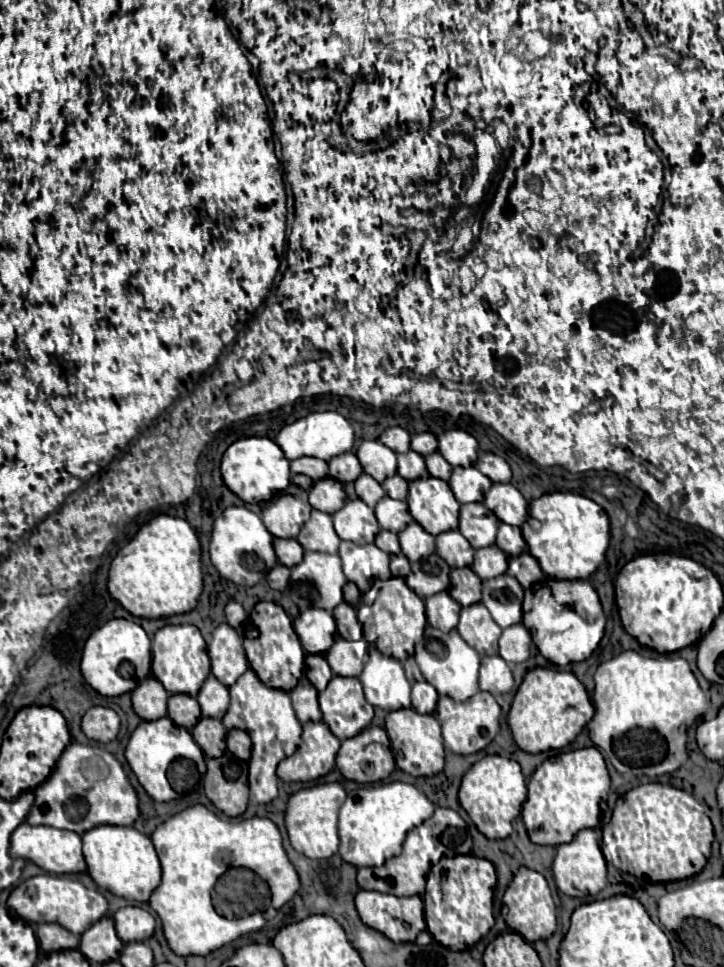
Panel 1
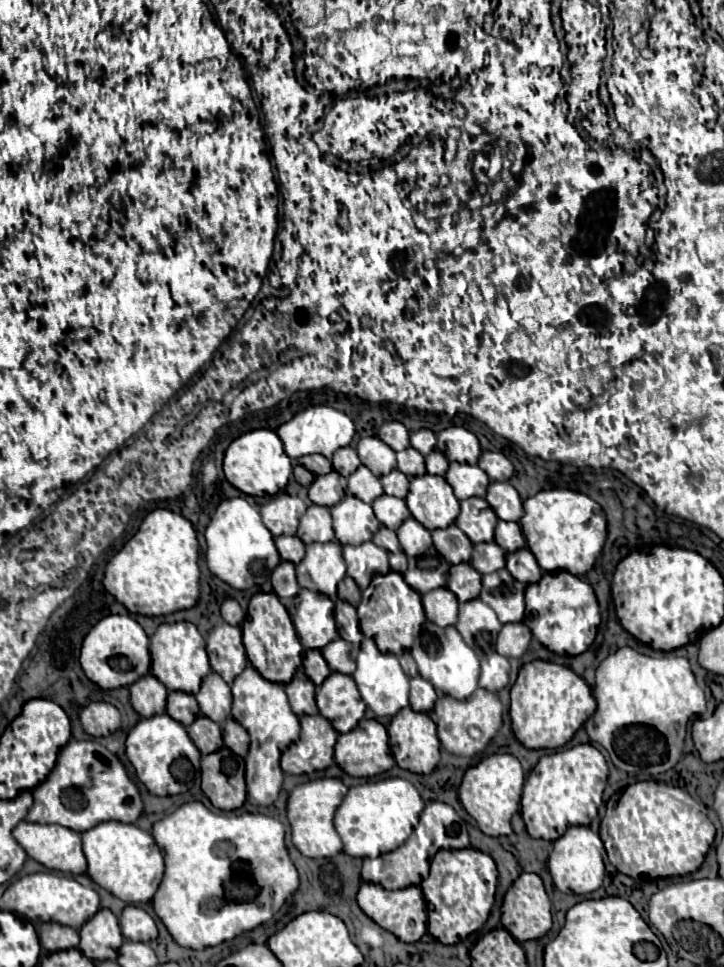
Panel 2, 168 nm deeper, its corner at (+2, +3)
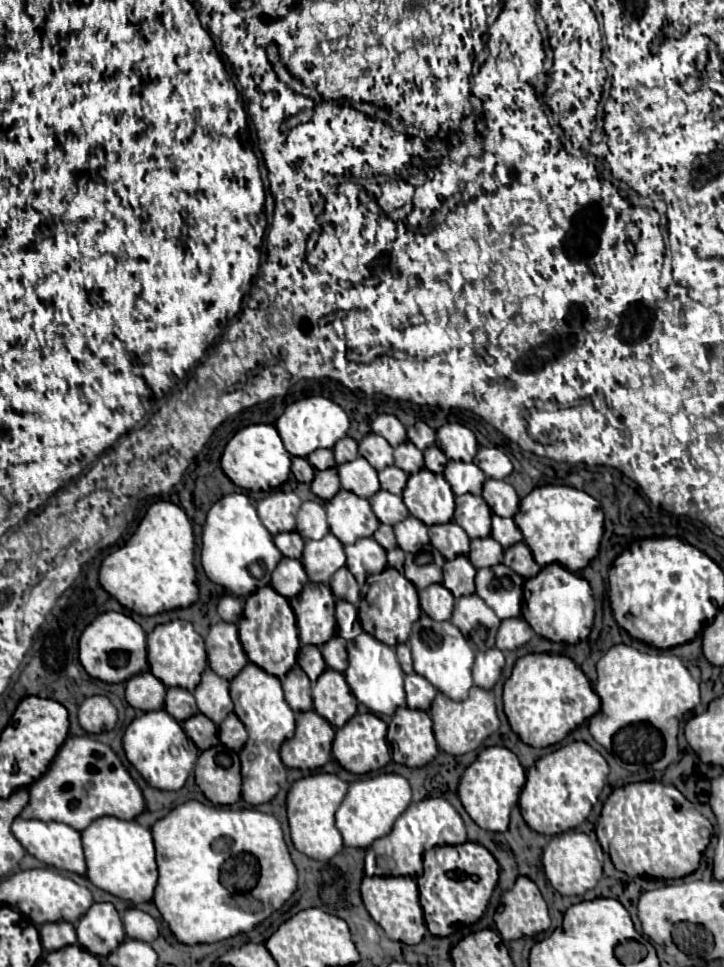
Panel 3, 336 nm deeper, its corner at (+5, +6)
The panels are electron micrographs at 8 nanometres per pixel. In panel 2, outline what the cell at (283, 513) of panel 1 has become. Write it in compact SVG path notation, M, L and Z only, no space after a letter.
M288 493L274 495L266 505L260 507L260 515L268 531L278 535L296 535L300 515L304 513L306 505L300 497L292 497Z

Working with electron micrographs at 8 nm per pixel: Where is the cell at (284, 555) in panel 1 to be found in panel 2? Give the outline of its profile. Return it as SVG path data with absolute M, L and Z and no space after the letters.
M276 537L276 547L280 557L290 563L300 563L304 557L304 543L298 537Z

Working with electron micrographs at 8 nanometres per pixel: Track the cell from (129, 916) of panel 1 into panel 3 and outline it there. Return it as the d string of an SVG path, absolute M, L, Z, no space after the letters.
M129 908L123 916L123 928L129 938L141 938L143 942L153 942L159 936L157 922L143 910Z

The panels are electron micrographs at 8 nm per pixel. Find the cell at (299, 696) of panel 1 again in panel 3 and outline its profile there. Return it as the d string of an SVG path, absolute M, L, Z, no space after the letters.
M293 666L293 670L281 680L285 700L291 706L293 712L305 712L313 710L313 700L311 700L311 682L307 674L301 670L301 666Z

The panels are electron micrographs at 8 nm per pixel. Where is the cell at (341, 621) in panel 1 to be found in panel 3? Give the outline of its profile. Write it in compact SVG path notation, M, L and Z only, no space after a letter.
M337 600L335 604L335 616L337 616L337 634L345 640L357 638L363 628L357 618L357 608L345 600Z

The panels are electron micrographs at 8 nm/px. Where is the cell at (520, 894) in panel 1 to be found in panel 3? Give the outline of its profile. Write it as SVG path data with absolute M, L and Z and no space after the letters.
M519 876L515 886L501 896L501 908L495 914L497 932L505 942L511 942L545 932L549 924L547 904L539 888L531 878Z

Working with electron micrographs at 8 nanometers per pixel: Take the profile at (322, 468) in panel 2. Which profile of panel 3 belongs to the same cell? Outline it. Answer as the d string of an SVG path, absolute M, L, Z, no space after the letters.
M315 450L313 454L307 456L309 464L315 468L315 470L327 470L327 468L333 468L335 462L333 462L333 452L331 450Z

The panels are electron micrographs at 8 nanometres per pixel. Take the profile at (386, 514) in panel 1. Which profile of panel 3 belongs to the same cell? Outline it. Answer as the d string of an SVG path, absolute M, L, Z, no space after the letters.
M379 490L371 500L369 500L375 516L383 522L383 524L397 524L401 520L405 520L409 516L407 506L403 504L403 498L397 494L389 494L387 490Z

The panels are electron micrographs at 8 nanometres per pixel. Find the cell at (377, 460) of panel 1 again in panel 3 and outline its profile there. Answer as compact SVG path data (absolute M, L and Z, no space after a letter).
M369 432L363 440L359 440L359 456L363 456L377 472L393 464L391 444L383 436L373 432Z

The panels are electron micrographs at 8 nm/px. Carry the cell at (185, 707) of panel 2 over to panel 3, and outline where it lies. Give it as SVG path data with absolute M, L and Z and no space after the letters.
M167 688L165 710L173 718L177 718L179 722L185 722L187 718L191 718L193 714L199 712L193 694L189 690L183 690L183 688Z

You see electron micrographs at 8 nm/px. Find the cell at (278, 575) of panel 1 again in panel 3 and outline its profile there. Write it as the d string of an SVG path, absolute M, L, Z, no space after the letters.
M283 558L271 574L271 586L285 598L293 598L293 594L299 594L307 582L309 578L305 574L305 568L299 560L293 558Z

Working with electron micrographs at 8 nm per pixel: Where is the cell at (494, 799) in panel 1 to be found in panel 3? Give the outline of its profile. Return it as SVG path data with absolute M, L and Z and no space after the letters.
M501 746L485 748L477 760L463 772L459 782L459 798L471 816L471 820L491 832L505 832L509 826L509 812L517 804L519 792L525 784L525 768L519 764L517 756Z

